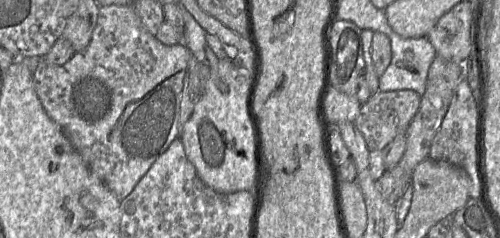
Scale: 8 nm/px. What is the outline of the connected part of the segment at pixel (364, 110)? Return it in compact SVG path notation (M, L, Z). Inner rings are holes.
M414 90L378 91L361 106L355 124L362 133L369 151L383 150L398 134L406 133L417 113L421 95Z

